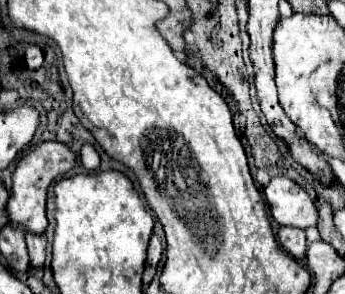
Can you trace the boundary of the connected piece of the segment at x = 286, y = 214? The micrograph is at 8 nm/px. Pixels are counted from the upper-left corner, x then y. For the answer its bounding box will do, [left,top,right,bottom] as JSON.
[263,176,317,228]

